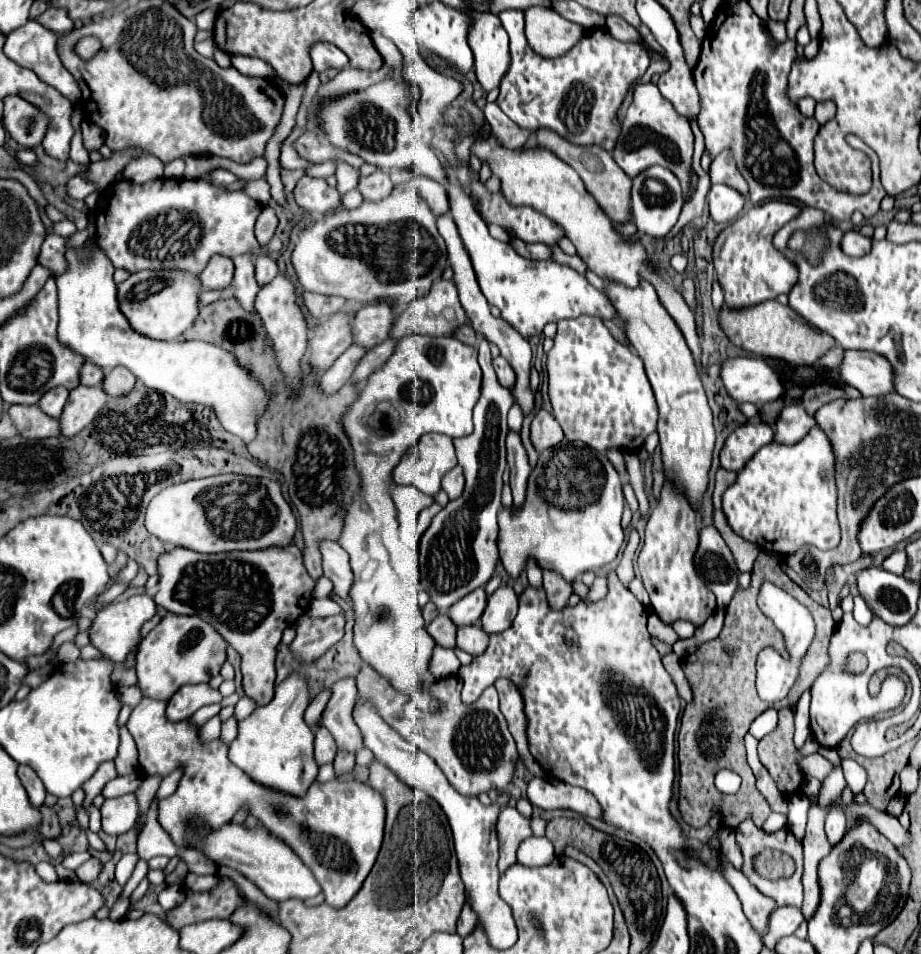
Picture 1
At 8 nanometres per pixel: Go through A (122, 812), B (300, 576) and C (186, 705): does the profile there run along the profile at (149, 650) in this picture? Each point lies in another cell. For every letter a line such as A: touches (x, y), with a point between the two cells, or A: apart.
A: apart
B: touches (204, 620)
C: touches (185, 684)

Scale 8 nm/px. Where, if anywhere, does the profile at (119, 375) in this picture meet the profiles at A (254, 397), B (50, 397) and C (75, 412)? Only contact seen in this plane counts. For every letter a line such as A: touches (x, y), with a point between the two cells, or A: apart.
A: touches (126, 368)
B: apart
C: touches (105, 391)

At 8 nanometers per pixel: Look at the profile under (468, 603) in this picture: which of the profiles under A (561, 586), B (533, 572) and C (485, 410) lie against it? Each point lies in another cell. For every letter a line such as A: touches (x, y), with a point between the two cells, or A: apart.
A: apart
B: apart
C: touches (464, 596)

